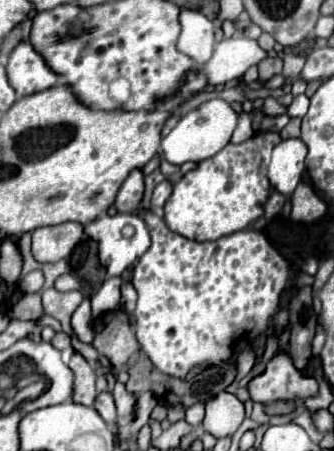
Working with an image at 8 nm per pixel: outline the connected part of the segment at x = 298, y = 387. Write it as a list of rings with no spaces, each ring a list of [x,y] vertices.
[[[275,336],[269,338],[267,352],[265,352],[265,356],[261,358],[261,362],[267,364],[267,370],[265,370],[265,374],[253,378],[253,380],[249,382],[249,386],[247,386],[247,390],[249,390],[249,394],[251,394],[251,400],[253,400],[253,402],[261,402],[261,404],[269,404],[269,402],[273,402],[273,400],[299,400],[299,398],[305,400],[305,398],[309,398],[309,396],[315,396],[315,394],[317,394],[317,380],[303,376],[303,374],[293,366],[293,360],[291,360],[289,354],[285,354],[285,352],[275,354],[277,342],[279,342],[279,340],[277,340]]]

